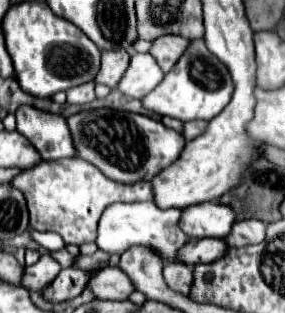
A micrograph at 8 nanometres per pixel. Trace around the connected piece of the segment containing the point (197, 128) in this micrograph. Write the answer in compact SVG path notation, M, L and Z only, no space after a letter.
M193 120L193 122L185 124L183 136L185 136L185 140L193 140L193 138L201 136L205 130L207 130L207 122L205 120Z

